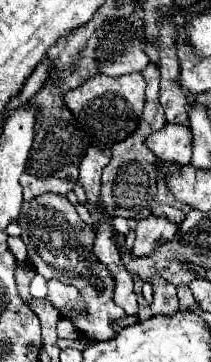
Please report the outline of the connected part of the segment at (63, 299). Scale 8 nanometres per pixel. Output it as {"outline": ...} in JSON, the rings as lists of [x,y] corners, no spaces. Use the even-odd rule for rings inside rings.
{"outline":[[[48,280],[46,302],[50,302],[62,316],[70,316],[70,312],[86,312],[86,302],[80,298],[80,292],[60,280]]]}

